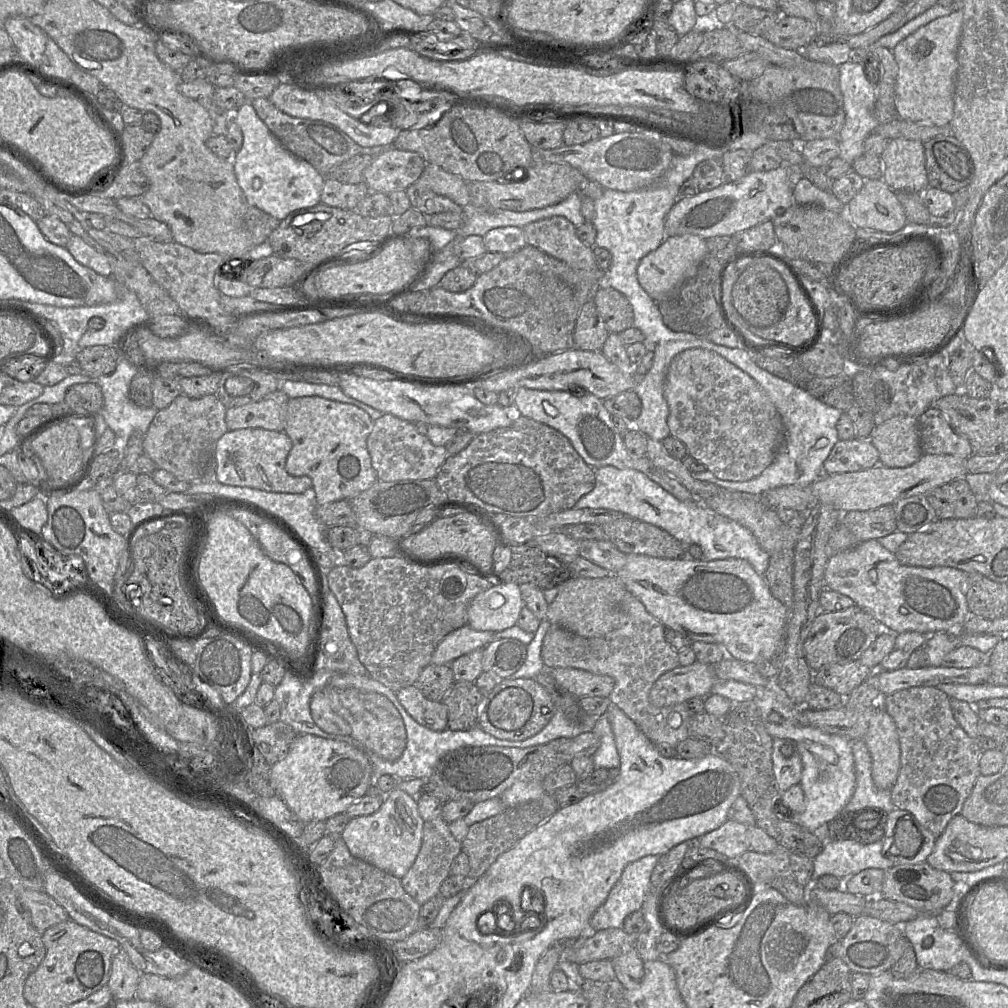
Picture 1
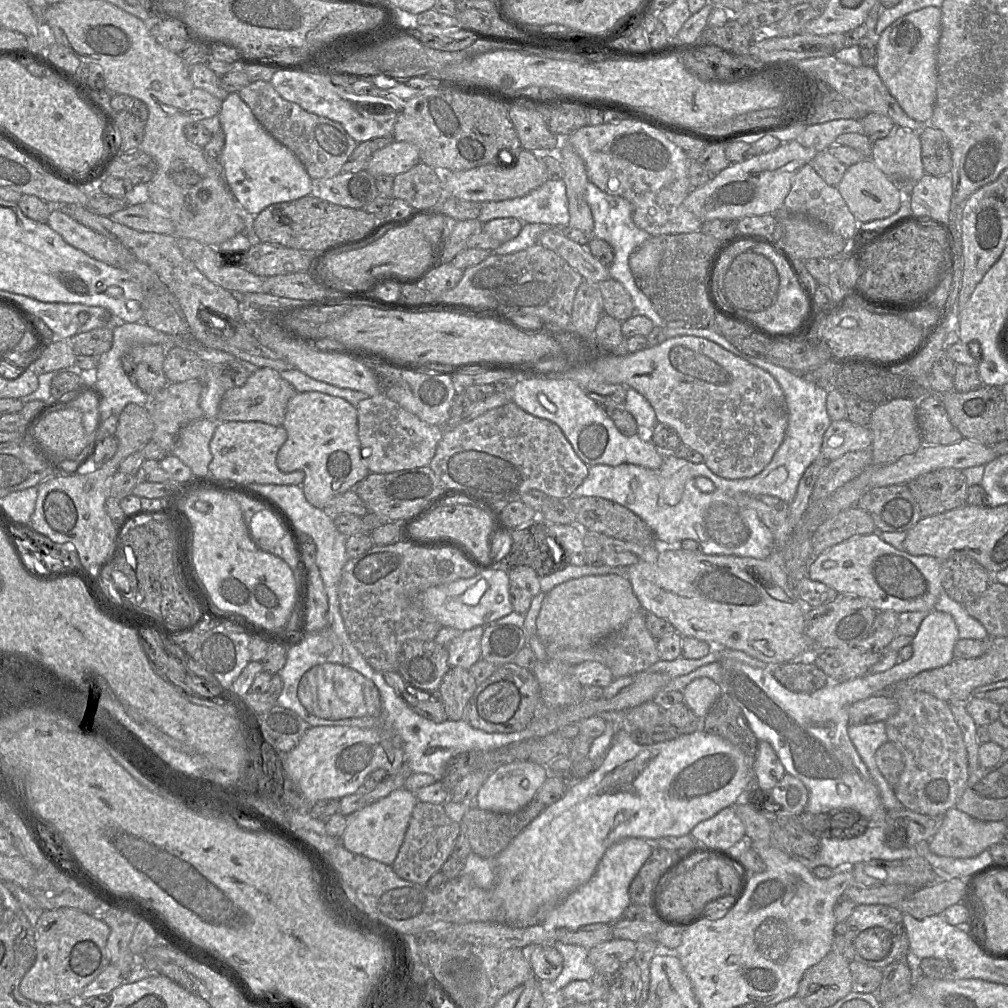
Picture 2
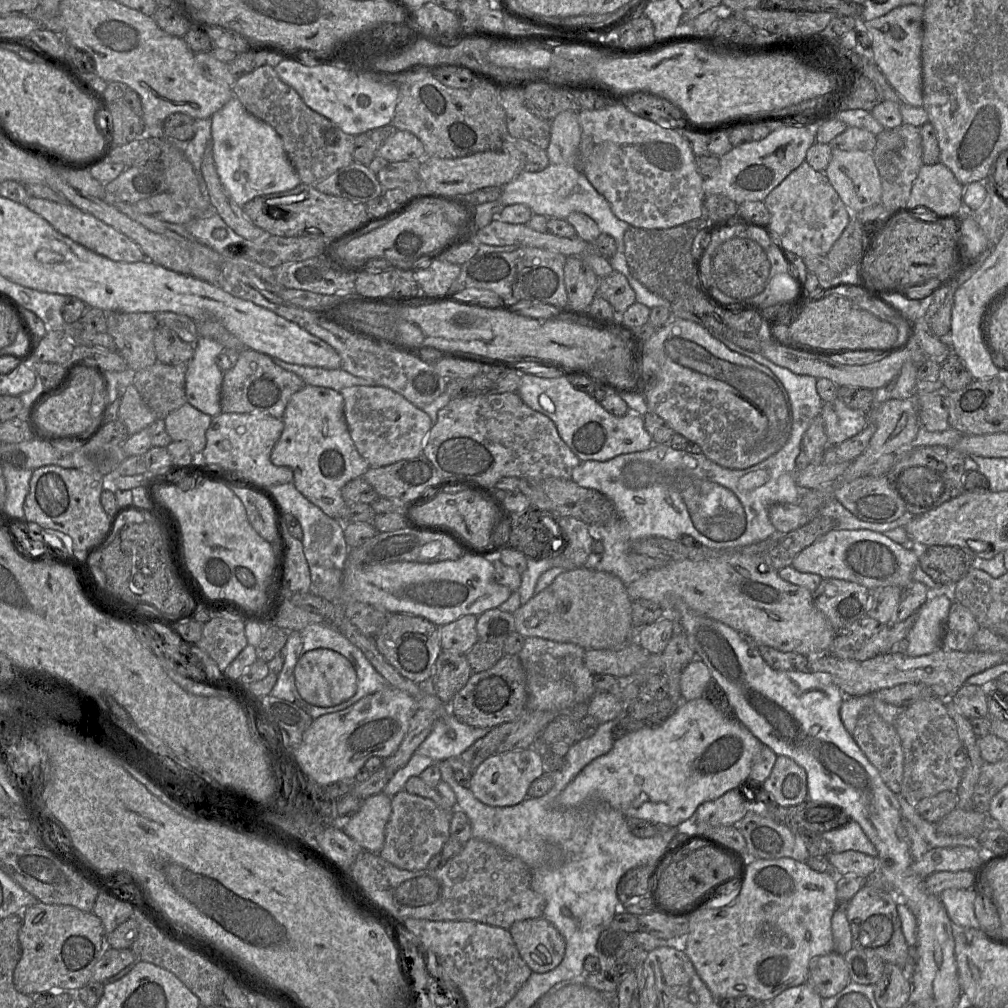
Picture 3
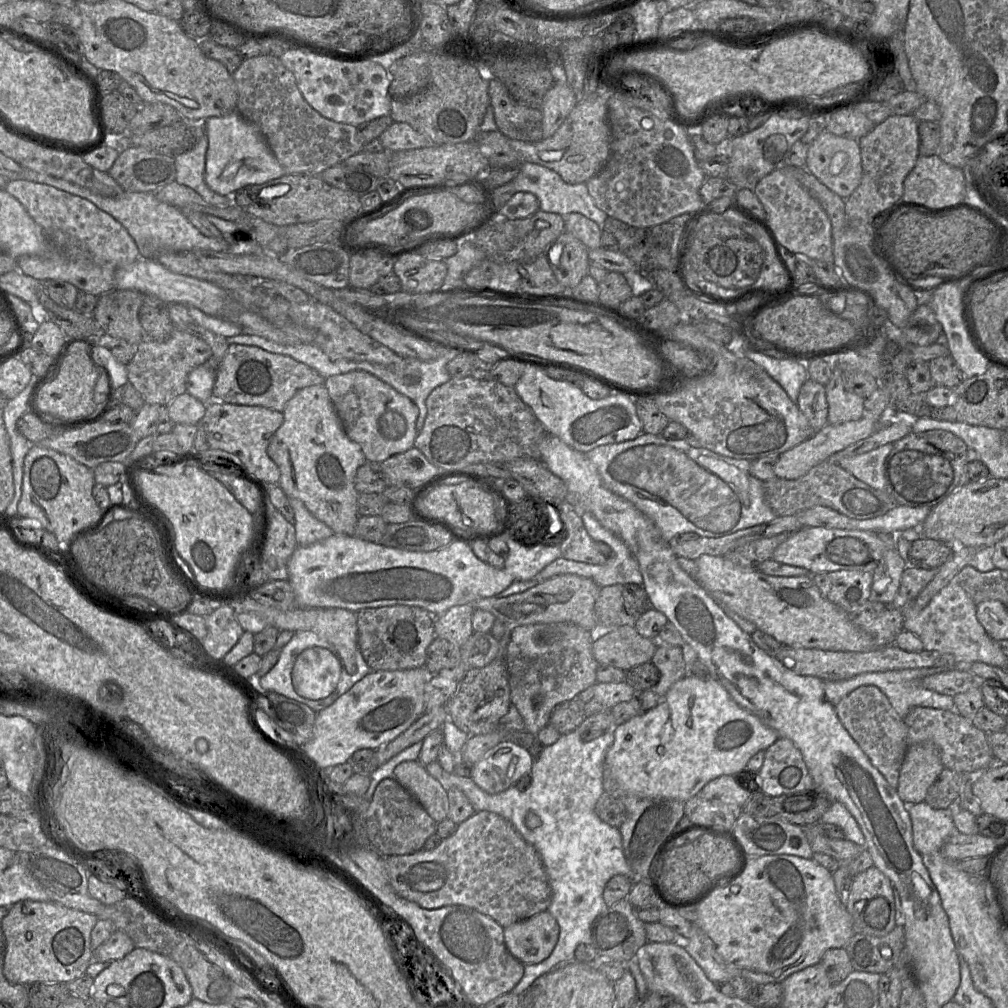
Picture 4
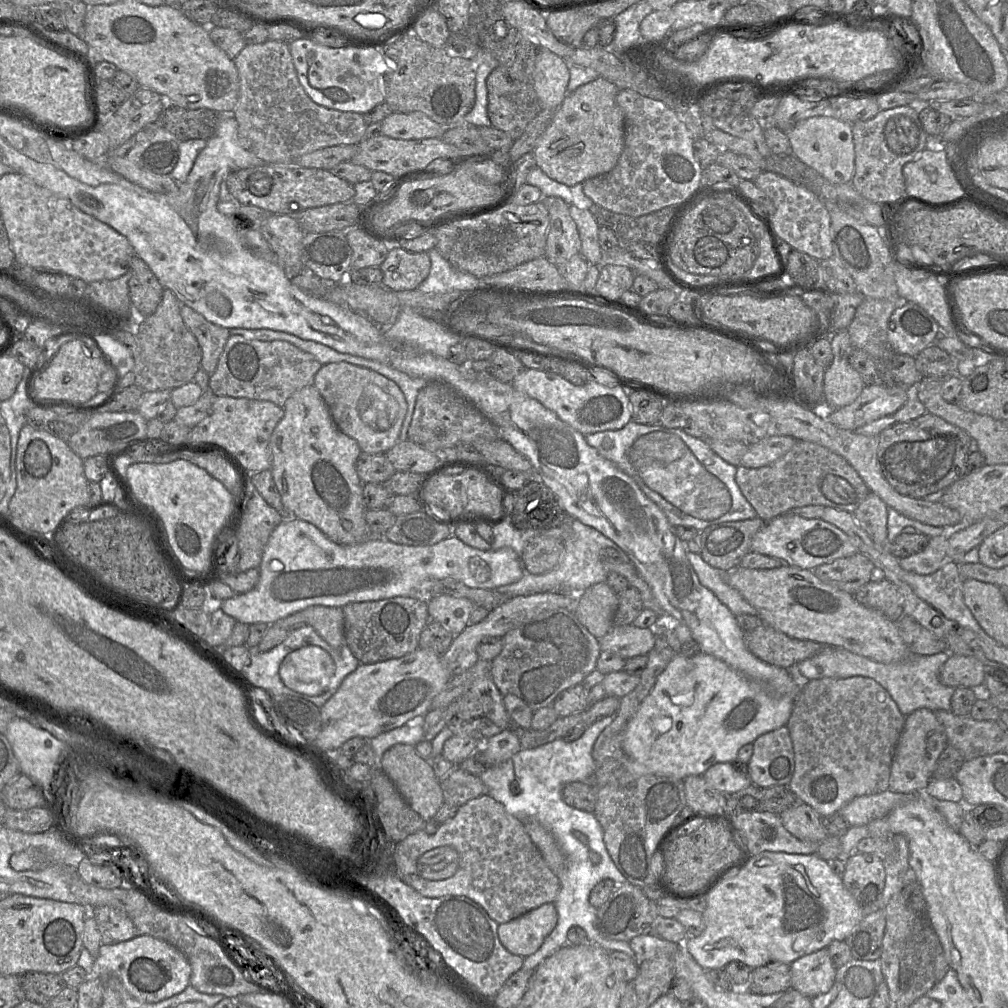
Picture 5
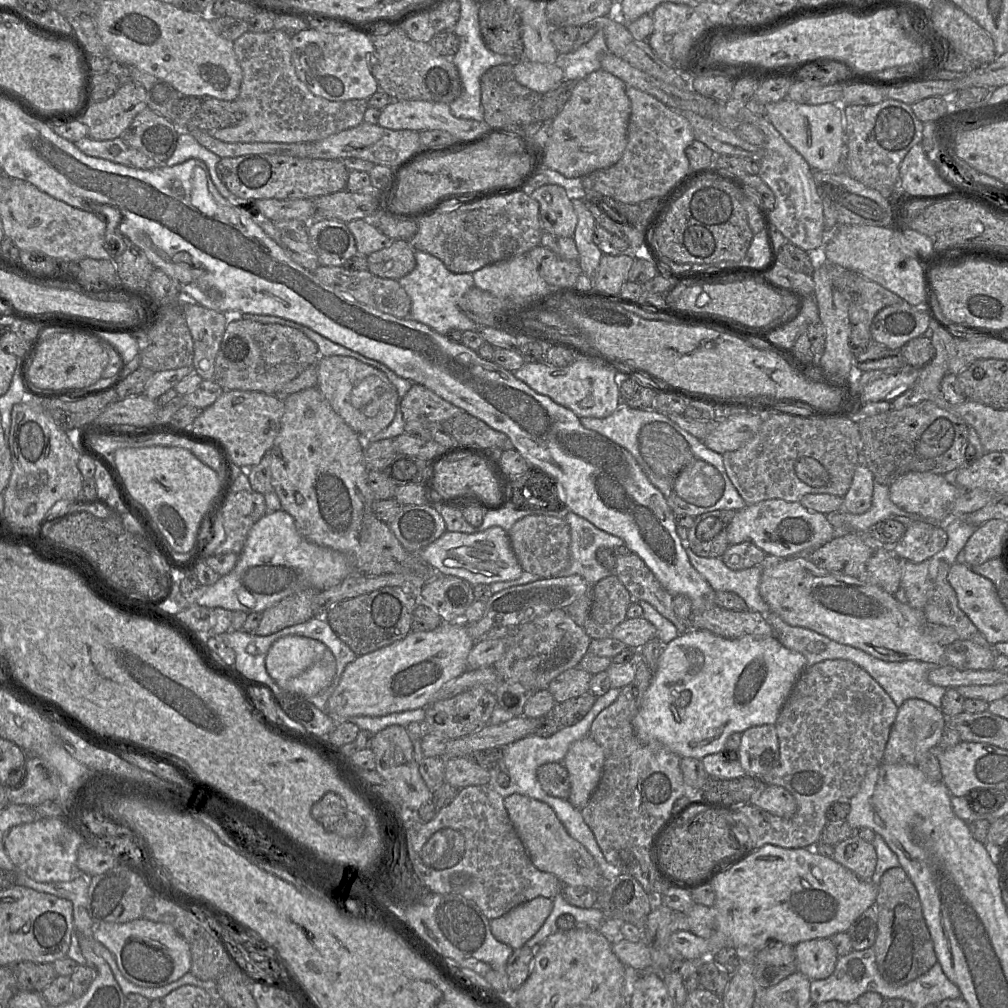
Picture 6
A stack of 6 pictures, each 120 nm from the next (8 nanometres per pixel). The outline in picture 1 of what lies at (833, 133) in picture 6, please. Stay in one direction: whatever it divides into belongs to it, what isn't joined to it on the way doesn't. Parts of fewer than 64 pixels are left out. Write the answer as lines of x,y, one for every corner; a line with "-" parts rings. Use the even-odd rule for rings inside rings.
864,179
860,191
848,203
855,227
894,233
907,223
897,192
881,179

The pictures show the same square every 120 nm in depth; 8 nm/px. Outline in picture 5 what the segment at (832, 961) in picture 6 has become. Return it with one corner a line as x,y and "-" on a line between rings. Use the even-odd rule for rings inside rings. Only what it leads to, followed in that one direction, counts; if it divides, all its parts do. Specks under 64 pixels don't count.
823,948
792,962
790,973
791,988
812,999
832,988
836,968
828,949

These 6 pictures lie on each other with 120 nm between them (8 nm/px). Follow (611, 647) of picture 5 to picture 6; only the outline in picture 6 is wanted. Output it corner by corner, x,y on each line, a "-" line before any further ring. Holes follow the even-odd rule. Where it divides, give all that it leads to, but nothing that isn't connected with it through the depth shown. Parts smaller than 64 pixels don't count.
644,617
627,618
614,628
610,637
620,640
627,647
641,649
657,638
657,629

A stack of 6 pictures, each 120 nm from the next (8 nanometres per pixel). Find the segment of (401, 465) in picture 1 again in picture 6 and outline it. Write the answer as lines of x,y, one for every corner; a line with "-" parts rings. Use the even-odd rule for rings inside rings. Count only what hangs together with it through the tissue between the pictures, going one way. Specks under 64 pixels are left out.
347,356
320,357
317,370
317,388
329,401
333,410
364,442
369,441
391,424
401,399
396,388
383,372

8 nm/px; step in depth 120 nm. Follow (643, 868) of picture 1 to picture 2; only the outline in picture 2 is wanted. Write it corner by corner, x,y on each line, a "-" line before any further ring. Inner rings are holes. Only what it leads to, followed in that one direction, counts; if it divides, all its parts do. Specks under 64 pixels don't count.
628,837
611,845
602,856
591,879
547,911
541,925
546,929
577,930
590,924
612,925
624,918
624,912
631,904
629,886
652,851
652,846
642,838

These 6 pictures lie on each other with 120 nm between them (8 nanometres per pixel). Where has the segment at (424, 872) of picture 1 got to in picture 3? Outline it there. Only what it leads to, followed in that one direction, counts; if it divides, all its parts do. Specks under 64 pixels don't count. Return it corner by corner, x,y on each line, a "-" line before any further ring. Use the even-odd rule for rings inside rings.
405,789
391,797
391,814
385,827
385,842
379,855
403,870
426,869
429,861
441,852
450,837
451,813
431,799
408,793

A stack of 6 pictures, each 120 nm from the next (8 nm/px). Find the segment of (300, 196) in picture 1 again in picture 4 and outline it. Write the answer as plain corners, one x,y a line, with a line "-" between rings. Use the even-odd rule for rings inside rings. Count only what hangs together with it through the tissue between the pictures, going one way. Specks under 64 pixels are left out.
238,111
204,121
205,134
208,138
204,179
208,187
223,196
233,196
238,189
248,185
264,184
282,177
286,171
268,146
260,129
246,120

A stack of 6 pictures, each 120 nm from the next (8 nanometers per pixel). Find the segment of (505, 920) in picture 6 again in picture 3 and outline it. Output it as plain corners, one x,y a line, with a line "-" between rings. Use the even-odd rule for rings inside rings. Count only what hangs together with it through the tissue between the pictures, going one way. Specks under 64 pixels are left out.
544,917
514,922
509,932
520,956
532,972
546,973
562,962
564,938

